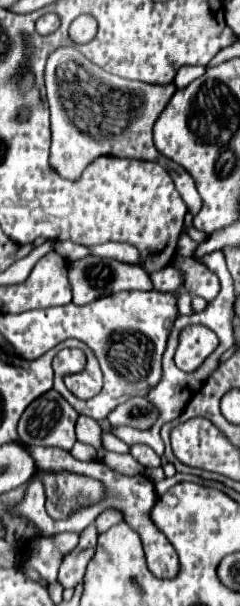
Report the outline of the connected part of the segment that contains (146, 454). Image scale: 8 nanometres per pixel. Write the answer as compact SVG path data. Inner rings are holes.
M133 445L131 447L131 451L129 451L141 465L146 468L155 468L161 466L161 459L159 459L159 455L151 449L151 447L147 447L147 445Z

